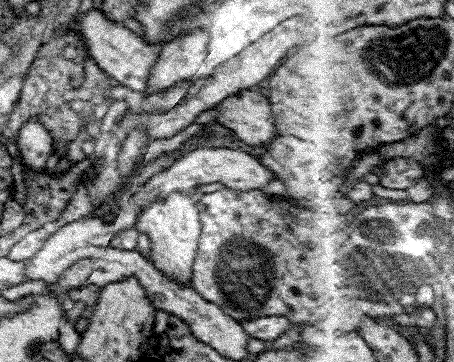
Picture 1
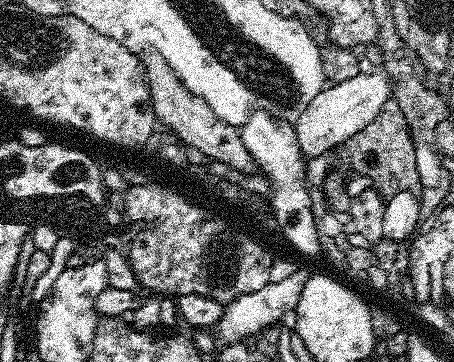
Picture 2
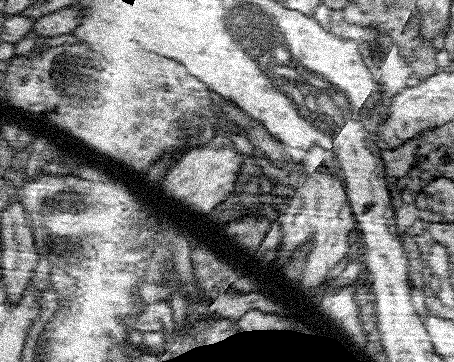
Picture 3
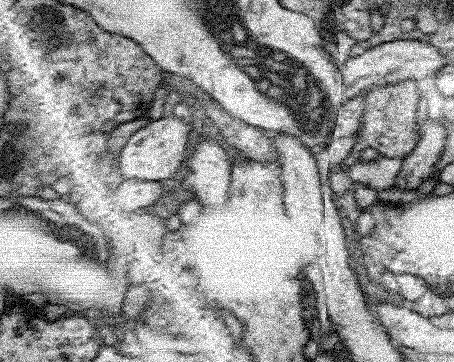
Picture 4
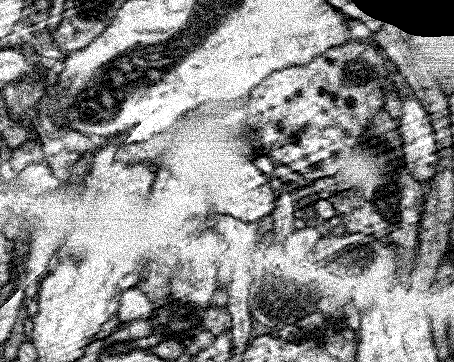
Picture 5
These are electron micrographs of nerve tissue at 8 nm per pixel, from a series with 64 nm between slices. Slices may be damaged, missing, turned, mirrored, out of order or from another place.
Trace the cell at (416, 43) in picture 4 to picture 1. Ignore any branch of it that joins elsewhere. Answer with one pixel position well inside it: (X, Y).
(122, 54)

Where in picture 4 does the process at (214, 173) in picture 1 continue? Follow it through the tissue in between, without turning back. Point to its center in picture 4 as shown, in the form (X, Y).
(191, 215)

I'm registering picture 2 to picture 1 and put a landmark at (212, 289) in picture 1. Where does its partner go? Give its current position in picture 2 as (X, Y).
(248, 280)

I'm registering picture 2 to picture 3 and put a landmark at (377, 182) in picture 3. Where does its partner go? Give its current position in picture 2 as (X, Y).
(300, 191)

